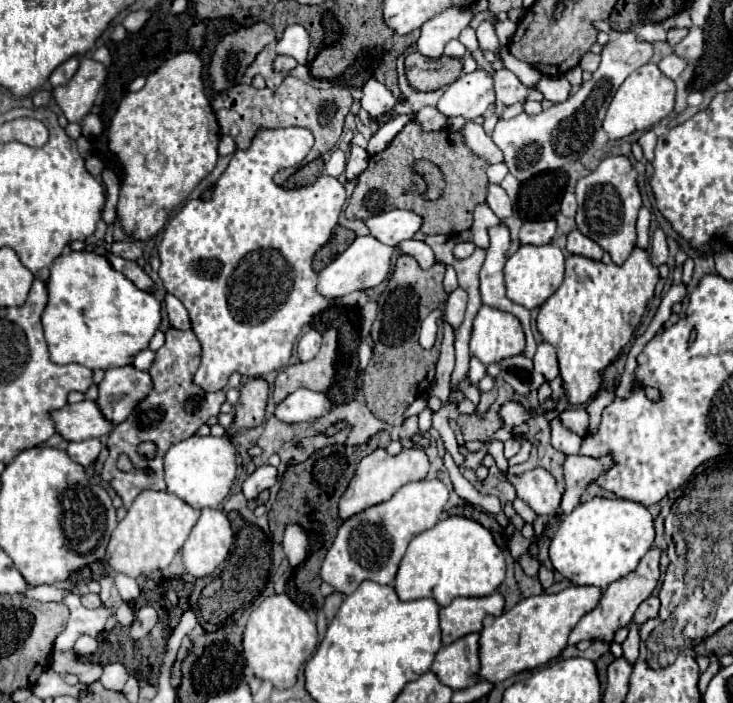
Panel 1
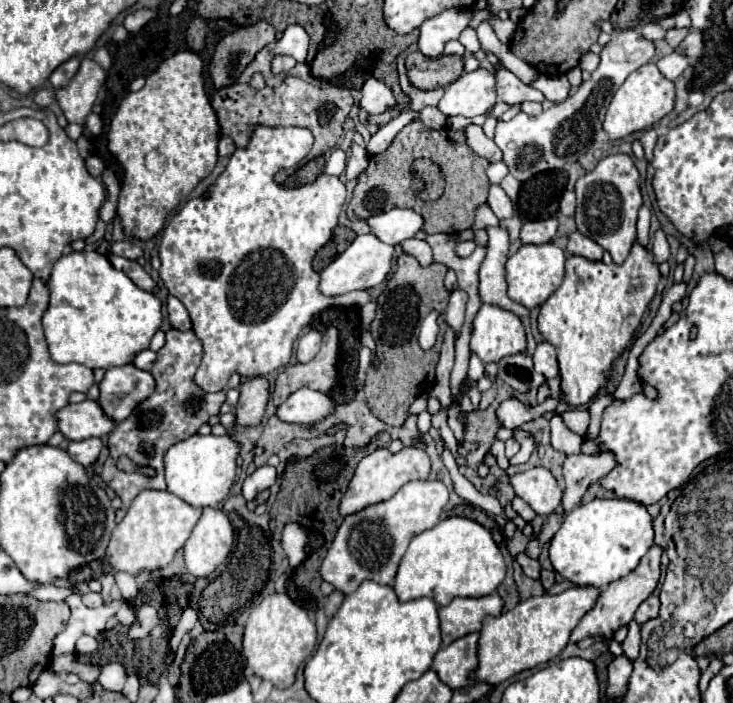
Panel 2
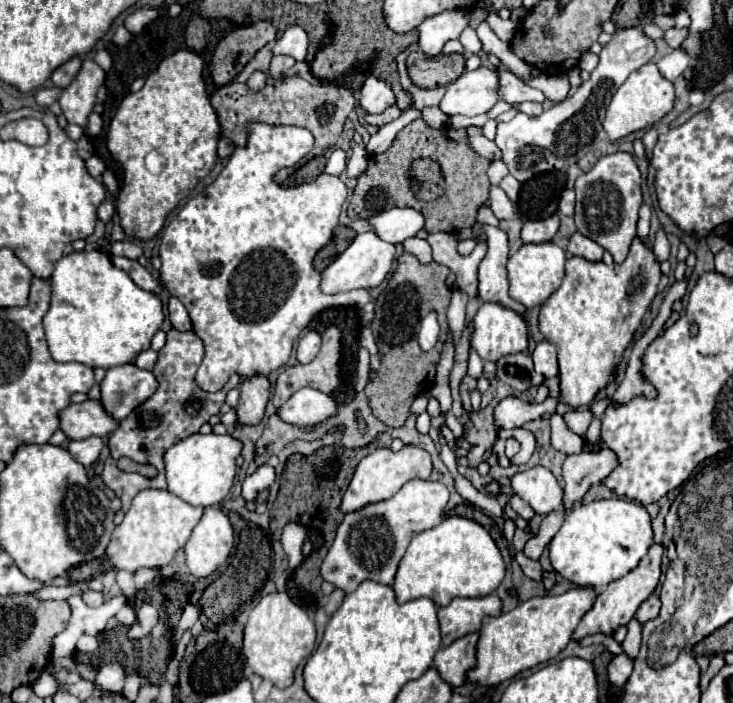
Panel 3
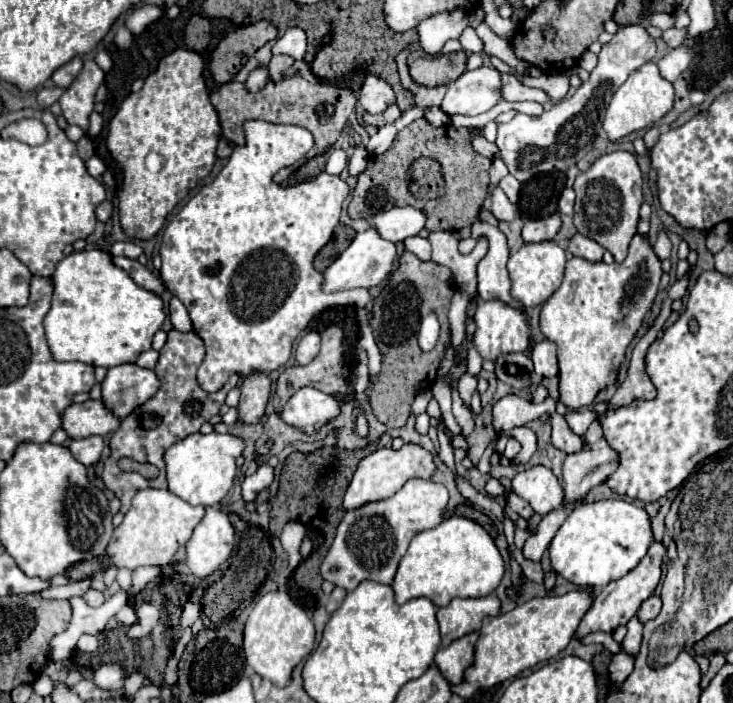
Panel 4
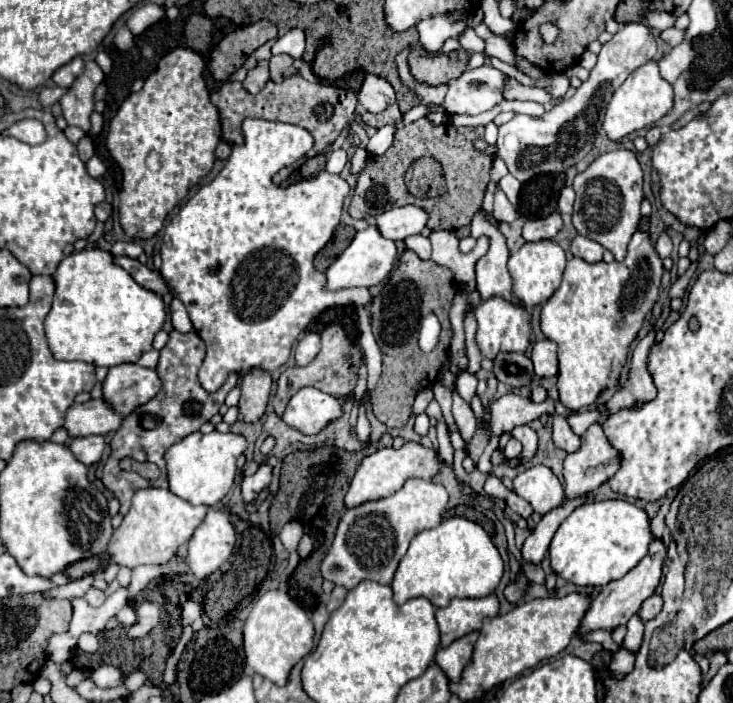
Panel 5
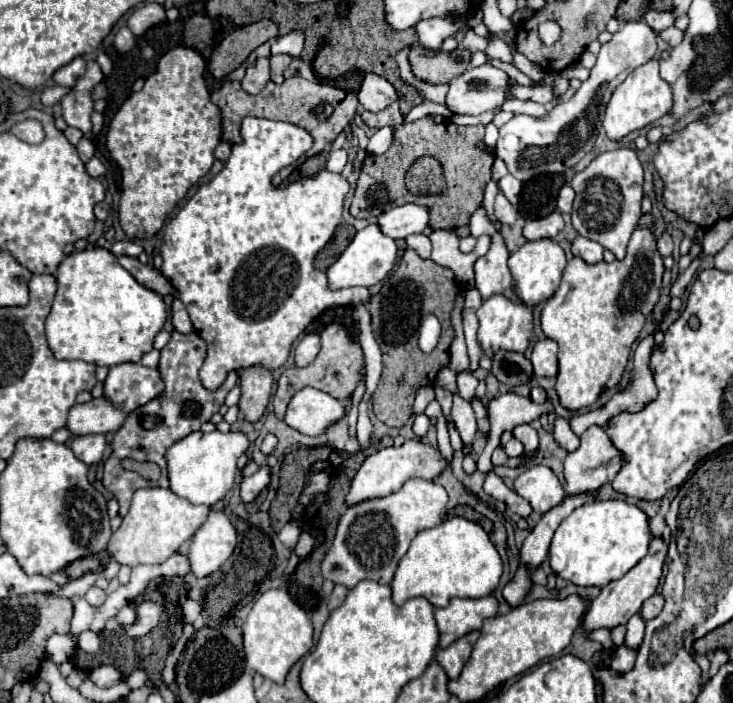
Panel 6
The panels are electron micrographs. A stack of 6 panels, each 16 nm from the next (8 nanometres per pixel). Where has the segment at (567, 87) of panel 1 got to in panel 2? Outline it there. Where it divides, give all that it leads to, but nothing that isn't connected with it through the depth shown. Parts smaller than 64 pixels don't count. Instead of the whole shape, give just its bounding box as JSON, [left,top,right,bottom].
[530,74,571,103]

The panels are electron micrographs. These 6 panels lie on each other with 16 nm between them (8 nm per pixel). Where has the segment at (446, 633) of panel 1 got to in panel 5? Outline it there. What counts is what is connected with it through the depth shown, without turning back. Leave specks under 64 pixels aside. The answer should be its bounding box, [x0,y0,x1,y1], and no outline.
[436,594,498,648]

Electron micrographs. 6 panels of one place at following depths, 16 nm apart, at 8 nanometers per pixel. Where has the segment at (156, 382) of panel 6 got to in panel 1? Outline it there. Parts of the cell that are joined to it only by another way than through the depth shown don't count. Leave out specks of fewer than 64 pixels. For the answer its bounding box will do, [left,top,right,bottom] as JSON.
[98,364,152,424]

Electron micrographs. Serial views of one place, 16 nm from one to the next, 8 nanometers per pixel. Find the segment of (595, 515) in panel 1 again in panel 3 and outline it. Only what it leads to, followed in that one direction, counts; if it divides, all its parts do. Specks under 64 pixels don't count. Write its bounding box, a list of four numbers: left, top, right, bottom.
[550,498,654,588]

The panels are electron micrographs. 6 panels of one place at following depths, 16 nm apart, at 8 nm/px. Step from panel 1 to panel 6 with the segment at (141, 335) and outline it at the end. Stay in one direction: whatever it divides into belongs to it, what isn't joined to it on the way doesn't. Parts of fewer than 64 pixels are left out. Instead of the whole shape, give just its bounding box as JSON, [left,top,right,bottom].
[46,246,168,368]

